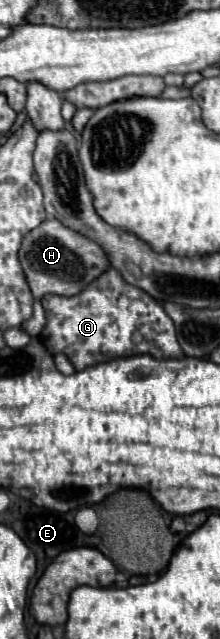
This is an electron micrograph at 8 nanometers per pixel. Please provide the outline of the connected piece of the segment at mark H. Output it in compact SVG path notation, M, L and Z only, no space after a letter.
M46 219L34 231L26 235L20 247L20 259L26 271L32 295L36 299L42 299L48 293L74 297L86 285L90 285L92 281L96 281L102 273L110 269L108 253L96 241L66 227L58 219Z

